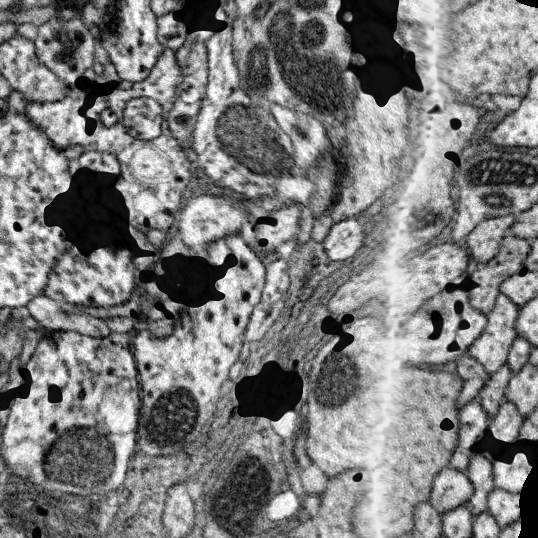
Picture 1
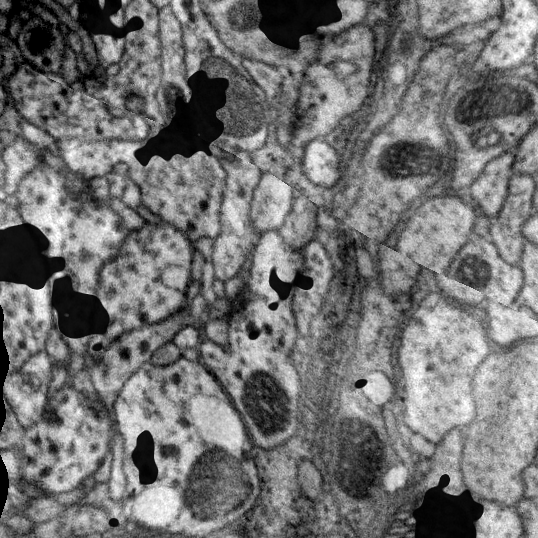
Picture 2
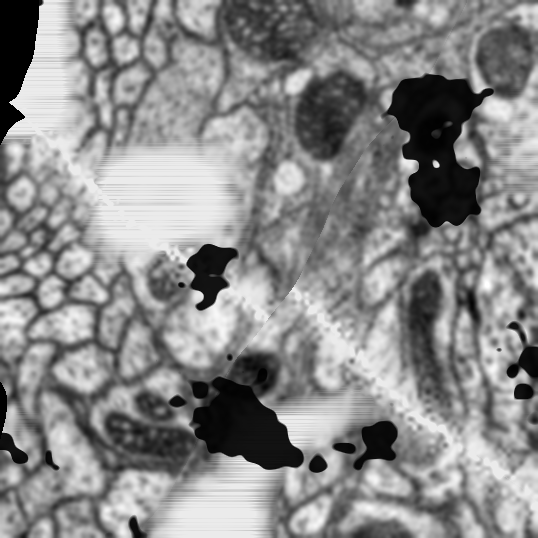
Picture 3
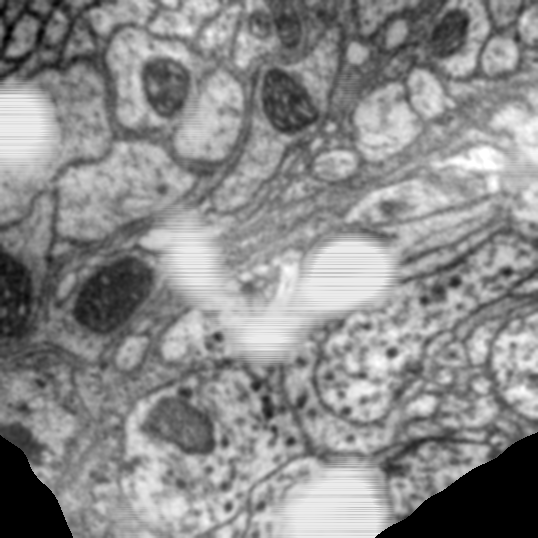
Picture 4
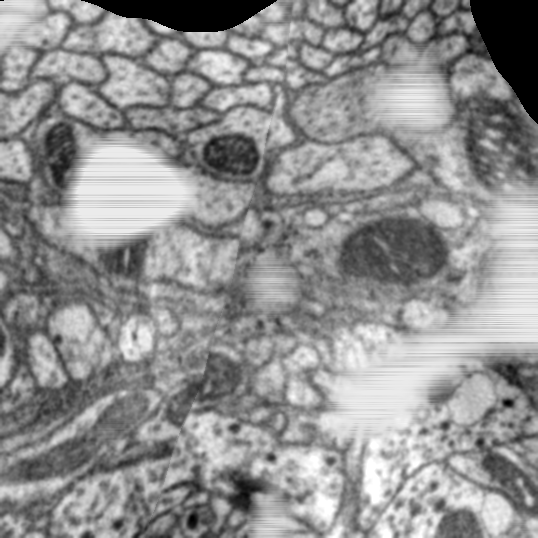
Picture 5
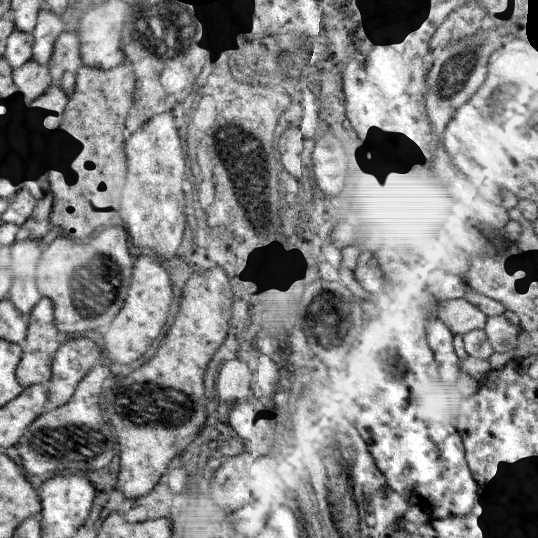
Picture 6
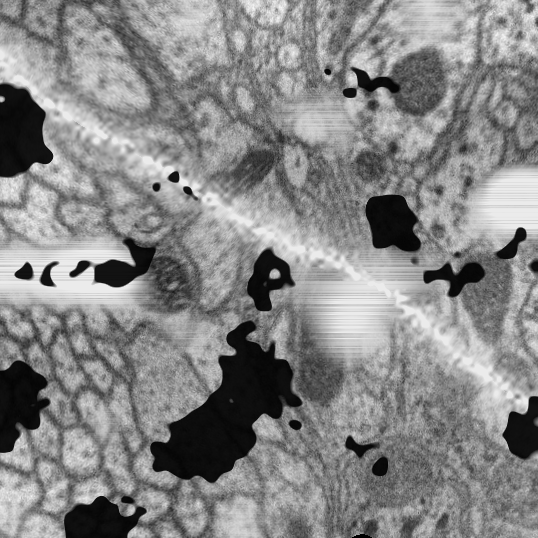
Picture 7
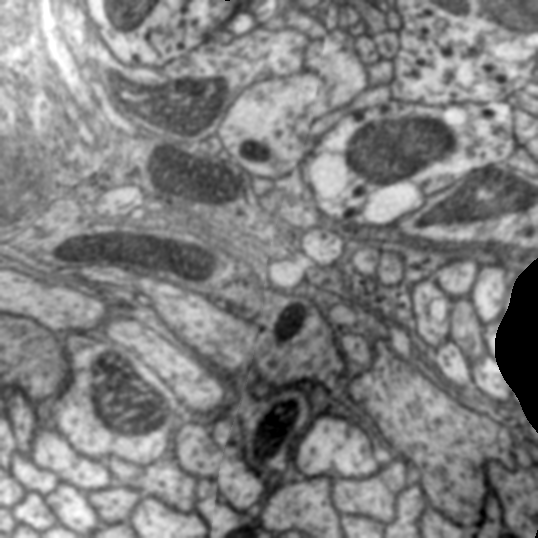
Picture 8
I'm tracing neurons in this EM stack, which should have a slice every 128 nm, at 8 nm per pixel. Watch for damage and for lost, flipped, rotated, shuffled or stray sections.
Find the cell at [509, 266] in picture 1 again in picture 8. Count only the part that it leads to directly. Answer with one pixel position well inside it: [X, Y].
[164, 480]

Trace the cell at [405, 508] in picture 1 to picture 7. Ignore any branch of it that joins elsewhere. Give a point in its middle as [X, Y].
[173, 408]

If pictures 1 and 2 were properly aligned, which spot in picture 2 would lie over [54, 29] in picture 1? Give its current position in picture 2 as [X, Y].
[34, 39]

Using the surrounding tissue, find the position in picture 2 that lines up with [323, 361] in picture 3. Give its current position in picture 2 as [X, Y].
[314, 159]

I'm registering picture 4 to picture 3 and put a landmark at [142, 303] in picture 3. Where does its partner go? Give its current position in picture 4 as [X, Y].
[182, 37]

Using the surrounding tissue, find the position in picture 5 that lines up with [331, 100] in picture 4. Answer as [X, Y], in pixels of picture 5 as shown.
[86, 262]

